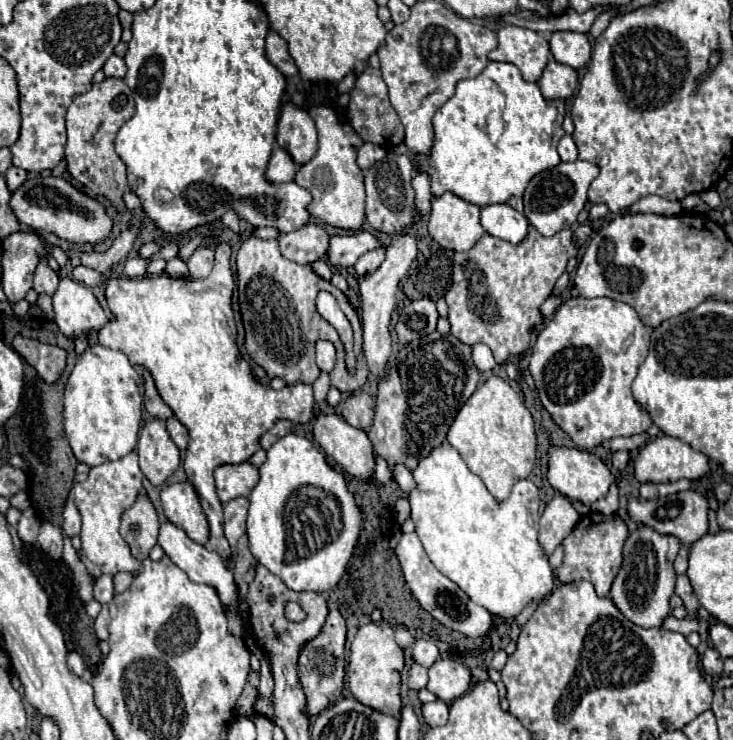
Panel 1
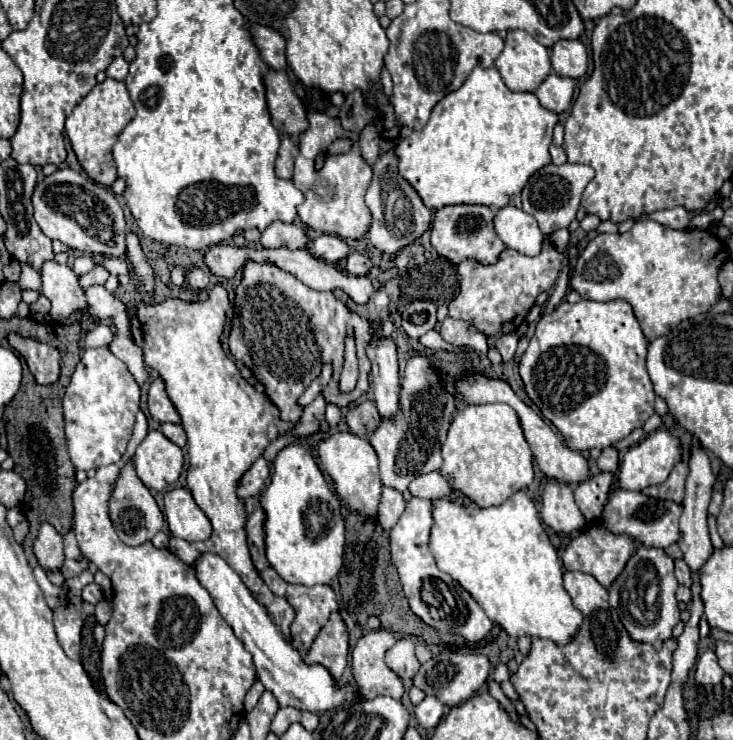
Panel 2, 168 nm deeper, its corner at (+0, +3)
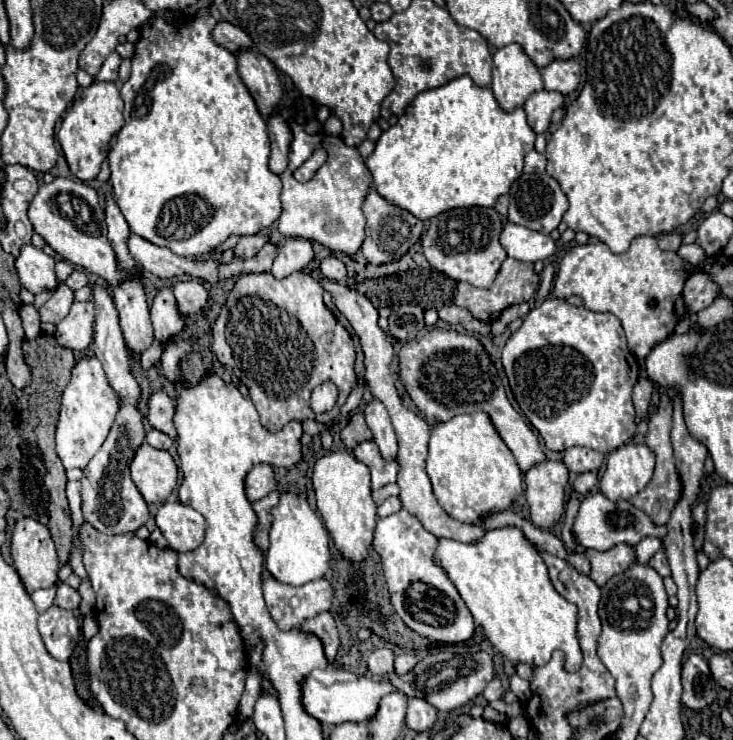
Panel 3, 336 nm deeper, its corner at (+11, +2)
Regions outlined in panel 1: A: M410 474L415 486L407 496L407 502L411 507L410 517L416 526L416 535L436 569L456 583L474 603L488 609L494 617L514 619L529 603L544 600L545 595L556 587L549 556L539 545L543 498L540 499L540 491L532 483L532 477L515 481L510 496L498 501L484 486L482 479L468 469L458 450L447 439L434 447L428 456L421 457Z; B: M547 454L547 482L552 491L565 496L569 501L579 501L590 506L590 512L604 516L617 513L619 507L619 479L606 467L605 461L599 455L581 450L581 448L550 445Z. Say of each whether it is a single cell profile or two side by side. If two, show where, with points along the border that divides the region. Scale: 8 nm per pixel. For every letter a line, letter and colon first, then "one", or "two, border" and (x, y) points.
A: one
B: two, border (617, 484), (613, 483), (603, 497), (594, 500), (589, 505)

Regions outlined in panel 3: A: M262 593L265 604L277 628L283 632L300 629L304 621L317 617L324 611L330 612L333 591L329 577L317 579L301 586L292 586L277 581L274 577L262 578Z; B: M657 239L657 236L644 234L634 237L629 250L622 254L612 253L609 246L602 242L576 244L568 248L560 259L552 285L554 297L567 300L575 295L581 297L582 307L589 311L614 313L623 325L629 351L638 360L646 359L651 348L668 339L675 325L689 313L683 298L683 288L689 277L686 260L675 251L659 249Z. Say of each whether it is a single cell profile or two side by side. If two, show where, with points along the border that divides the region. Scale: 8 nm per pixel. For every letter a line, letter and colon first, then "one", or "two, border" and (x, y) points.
A: one
B: one

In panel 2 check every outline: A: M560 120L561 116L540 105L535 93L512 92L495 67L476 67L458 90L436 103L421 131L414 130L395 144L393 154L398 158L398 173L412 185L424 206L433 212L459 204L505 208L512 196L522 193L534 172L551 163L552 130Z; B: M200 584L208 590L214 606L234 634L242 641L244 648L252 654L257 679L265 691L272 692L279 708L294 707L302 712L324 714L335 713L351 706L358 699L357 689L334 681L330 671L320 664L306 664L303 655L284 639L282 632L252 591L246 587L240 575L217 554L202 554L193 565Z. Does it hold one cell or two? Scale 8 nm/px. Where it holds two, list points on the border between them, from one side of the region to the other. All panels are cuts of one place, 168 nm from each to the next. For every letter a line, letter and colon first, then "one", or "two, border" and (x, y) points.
A: one
B: one

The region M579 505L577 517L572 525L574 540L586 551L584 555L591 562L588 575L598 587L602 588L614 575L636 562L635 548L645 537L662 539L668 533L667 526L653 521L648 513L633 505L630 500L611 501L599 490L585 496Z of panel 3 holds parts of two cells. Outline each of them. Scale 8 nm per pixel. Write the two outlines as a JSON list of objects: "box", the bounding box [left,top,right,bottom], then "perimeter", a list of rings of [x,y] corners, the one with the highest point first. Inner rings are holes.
[{"box":[572,490,668,551],"perimeter":[[[599,490],[585,496],[579,505],[577,517],[572,525],[574,540],[586,549],[605,551],[619,543],[636,547],[645,537],[662,539],[668,533],[667,526],[653,521],[648,513],[633,505],[630,500],[611,501]]]},{"box":[584,543,636,588],"perimeter":[[[619,543],[603,552],[586,549],[584,555],[591,562],[588,577],[600,588],[614,575],[623,574],[627,567],[636,562],[635,548],[626,543]]]}]

